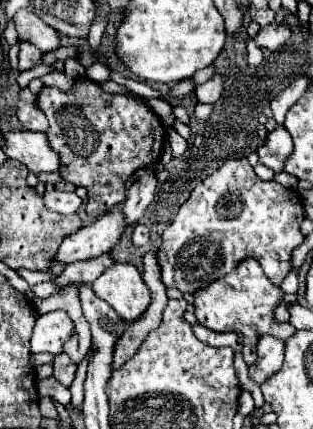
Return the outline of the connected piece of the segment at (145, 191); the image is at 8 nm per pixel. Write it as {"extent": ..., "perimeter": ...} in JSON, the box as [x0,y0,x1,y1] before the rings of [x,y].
{"extent":[122,174,156,228],"perimeter":[[[152,174],[142,176],[138,180],[138,184],[130,186],[126,204],[122,208],[122,216],[124,216],[126,228],[134,226],[144,216],[144,212],[150,206],[150,202],[154,200],[154,188],[156,188],[156,178]]]}

